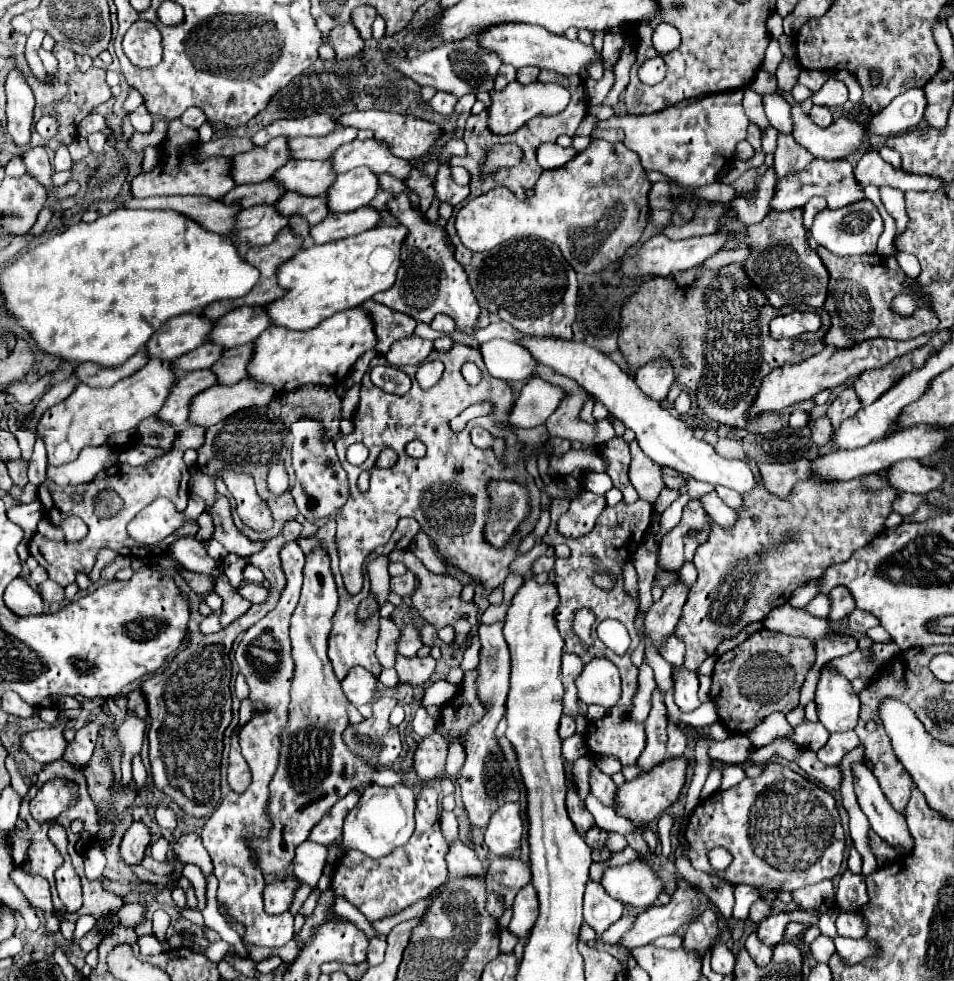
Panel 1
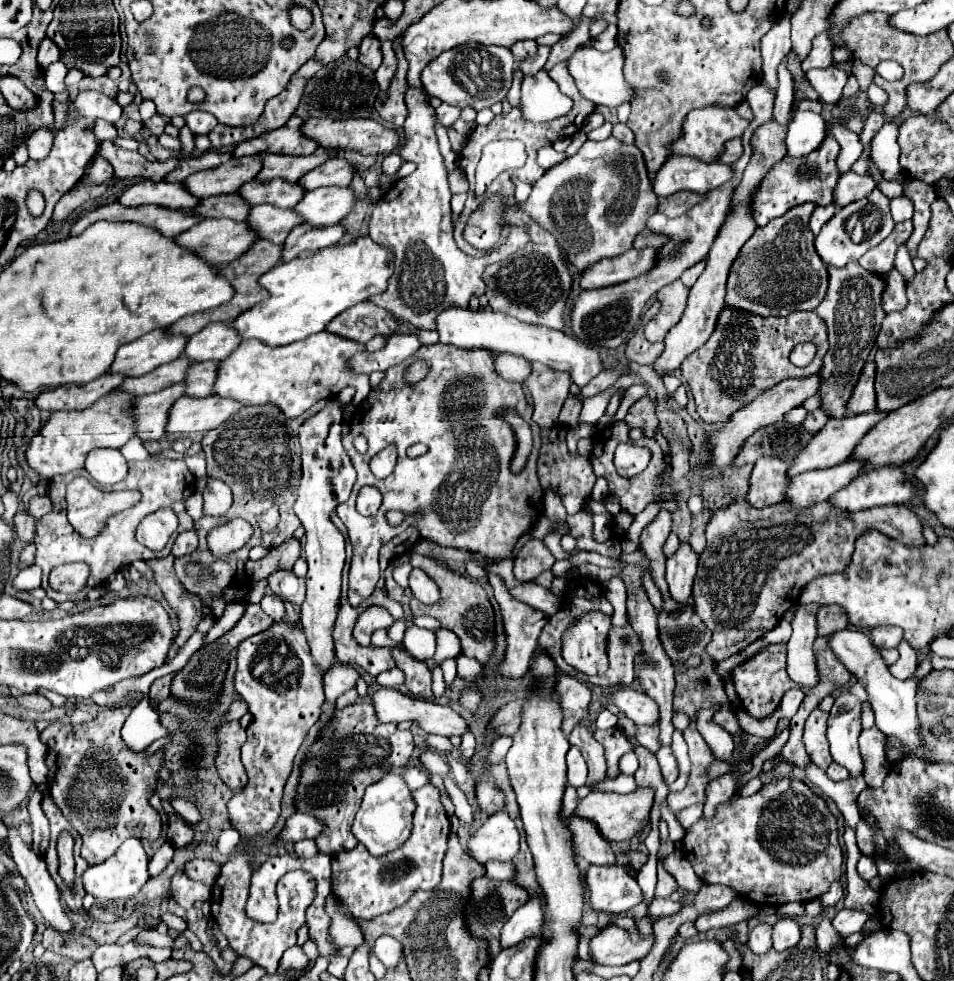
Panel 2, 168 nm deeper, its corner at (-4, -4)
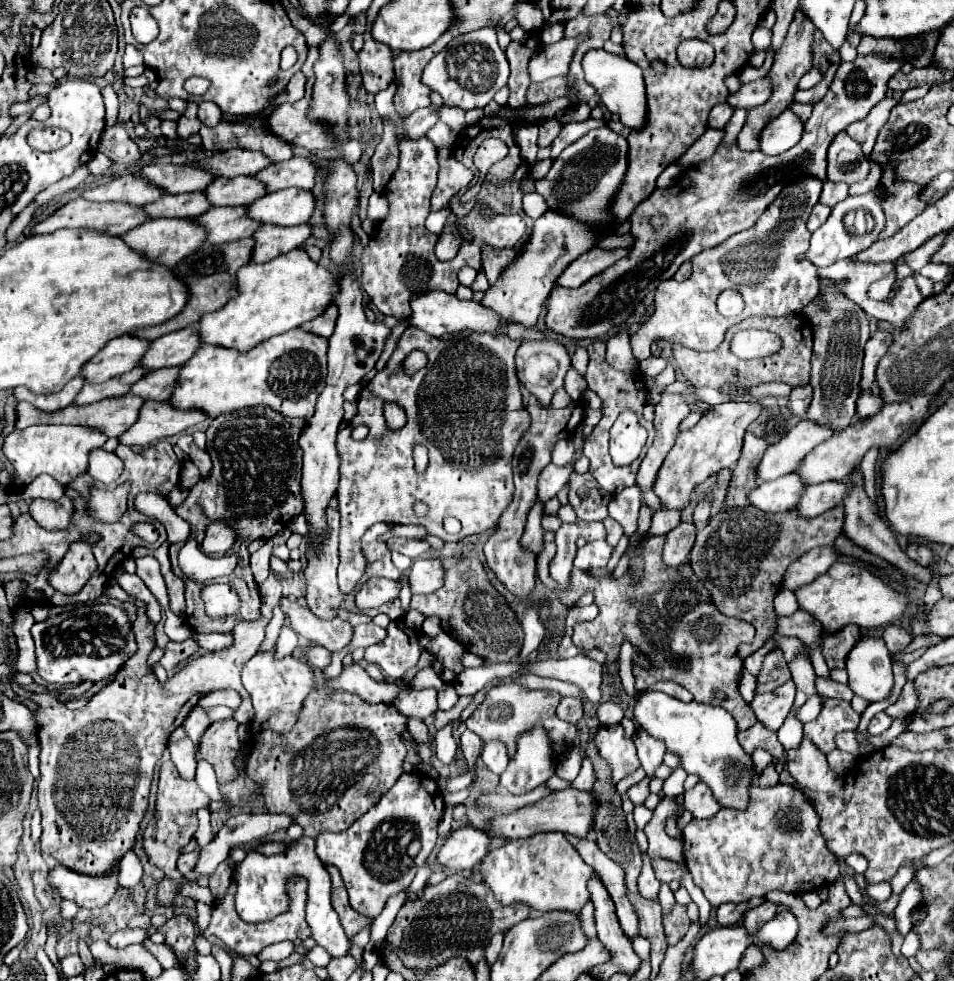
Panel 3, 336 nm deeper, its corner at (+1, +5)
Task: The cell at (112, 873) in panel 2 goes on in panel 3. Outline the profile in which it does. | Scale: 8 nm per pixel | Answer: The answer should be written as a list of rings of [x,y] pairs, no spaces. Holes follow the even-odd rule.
[[[57,865],[49,873],[49,881],[61,899],[73,899],[79,907],[99,909],[107,905],[119,889],[119,865],[99,877],[87,877],[85,873],[75,873],[65,865]]]

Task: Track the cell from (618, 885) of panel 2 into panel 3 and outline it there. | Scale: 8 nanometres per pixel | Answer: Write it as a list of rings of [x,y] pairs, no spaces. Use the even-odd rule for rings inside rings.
[[[537,833],[527,839],[509,841],[503,847],[493,847],[481,861],[481,873],[503,905],[527,903],[539,911],[579,913],[591,901],[587,883],[593,877],[593,869],[579,857],[563,833]]]

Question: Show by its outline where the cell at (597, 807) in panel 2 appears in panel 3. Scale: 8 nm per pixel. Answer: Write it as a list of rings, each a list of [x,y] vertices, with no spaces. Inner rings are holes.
[[[569,787],[565,791],[553,791],[549,797],[541,799],[531,807],[523,807],[523,809],[517,809],[515,813],[495,817],[489,835],[503,837],[509,841],[531,837],[543,831],[561,831],[577,837],[589,837],[591,821],[595,821],[595,797],[591,797],[591,791],[579,791]]]

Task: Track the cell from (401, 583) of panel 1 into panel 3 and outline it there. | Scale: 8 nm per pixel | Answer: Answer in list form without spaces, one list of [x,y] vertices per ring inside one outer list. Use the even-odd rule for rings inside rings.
[[[369,579],[359,591],[357,591],[357,607],[359,609],[371,609],[379,607],[399,595],[399,581],[393,579]]]

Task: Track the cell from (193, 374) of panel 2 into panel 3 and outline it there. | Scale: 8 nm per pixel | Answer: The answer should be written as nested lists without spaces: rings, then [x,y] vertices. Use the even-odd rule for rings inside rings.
[[[165,367],[165,369],[157,369],[153,373],[149,373],[149,377],[137,381],[131,387],[131,393],[139,395],[139,397],[147,397],[147,399],[155,399],[155,401],[167,401],[167,397],[171,397],[171,389],[175,387],[175,377],[179,377],[179,369],[177,367]]]

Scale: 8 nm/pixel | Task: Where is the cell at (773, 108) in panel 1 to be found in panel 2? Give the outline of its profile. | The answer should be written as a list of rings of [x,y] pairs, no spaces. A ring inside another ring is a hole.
[[[792,12],[784,14],[784,20],[778,22],[762,38],[762,58],[764,58],[764,80],[772,90],[776,90],[776,66],[790,52],[790,18]]]

